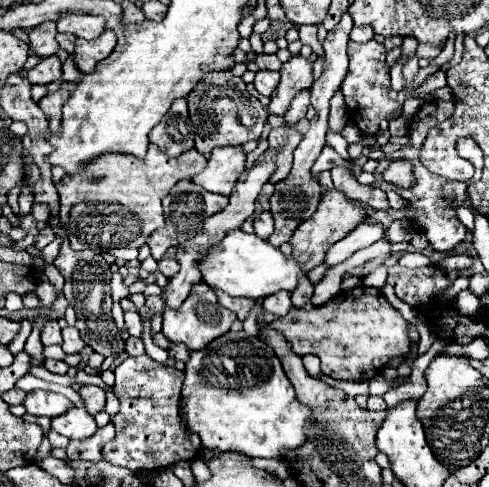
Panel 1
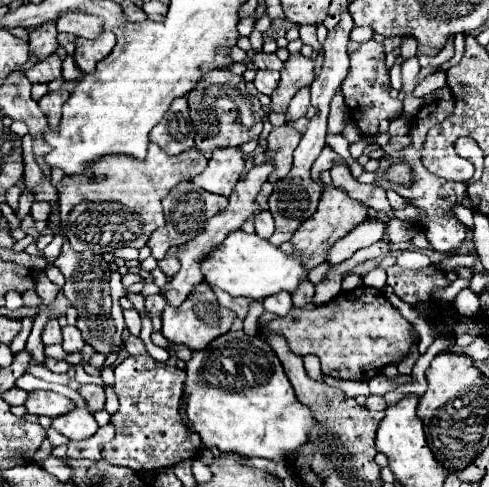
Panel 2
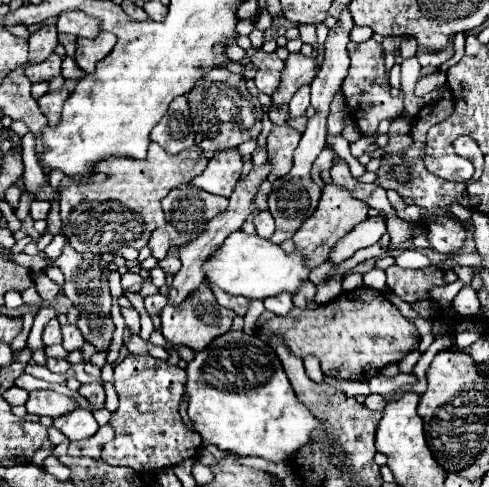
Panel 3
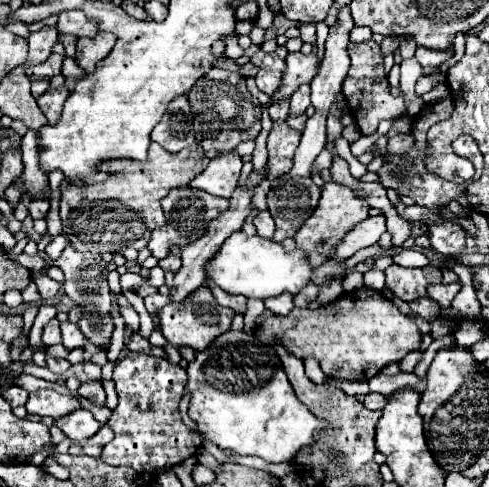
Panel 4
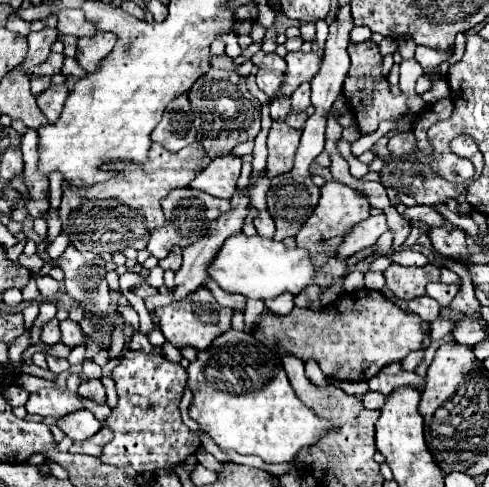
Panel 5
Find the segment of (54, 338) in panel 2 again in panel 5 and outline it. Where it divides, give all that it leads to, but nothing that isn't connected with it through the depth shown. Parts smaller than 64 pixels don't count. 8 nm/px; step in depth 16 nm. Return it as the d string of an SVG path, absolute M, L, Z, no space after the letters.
M52 318L48 324L42 326L40 338L46 344L58 344L60 342L60 328L58 328L58 320L56 318Z

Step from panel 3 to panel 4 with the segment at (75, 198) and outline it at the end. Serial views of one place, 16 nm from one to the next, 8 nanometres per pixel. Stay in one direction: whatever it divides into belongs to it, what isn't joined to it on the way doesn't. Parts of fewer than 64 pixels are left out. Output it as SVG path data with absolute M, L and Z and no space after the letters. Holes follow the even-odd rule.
M152 142L150 150L148 150L148 160L146 162L128 162L128 160L110 160L106 162L102 168L106 172L114 172L114 176L106 182L100 184L92 184L92 186L74 186L68 180L62 182L62 202L60 202L60 218L62 218L62 232L70 238L70 244L76 250L90 250L96 254L102 252L120 252L122 248L136 248L142 250L148 244L148 238L152 234L154 228L160 228L166 224L164 220L164 212L160 206L160 200L164 196L168 196L168 192L172 188L180 188L180 186L188 186L196 174L200 174L206 166L208 166L208 158L204 156L204 150L200 148L200 144L192 144L176 154L164 150L160 144ZM94 200L118 200L124 206L94 206Z

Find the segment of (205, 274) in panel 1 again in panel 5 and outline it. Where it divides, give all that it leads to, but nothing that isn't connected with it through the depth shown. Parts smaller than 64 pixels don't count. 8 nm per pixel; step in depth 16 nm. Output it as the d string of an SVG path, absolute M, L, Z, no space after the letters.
M236 234L230 236L220 248L216 260L212 262L210 276L218 282L218 286L226 292L236 292L246 298L270 300L284 292L300 294L306 286L314 284L318 268L312 264L310 252L306 248L286 248L282 242L272 238L264 238L260 234L246 236Z

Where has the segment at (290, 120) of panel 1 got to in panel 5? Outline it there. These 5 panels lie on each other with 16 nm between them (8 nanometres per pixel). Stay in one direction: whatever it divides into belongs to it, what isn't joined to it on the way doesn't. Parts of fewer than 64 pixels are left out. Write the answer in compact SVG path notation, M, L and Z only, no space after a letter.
M302 82L292 94L292 110L300 112L310 106L310 82Z

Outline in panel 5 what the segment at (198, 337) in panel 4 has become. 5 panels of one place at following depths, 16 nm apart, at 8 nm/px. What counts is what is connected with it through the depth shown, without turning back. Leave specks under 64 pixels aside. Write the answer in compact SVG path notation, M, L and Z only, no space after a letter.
M200 286L192 296L186 296L184 300L172 302L164 308L156 308L154 310L156 318L158 318L158 326L164 334L164 338L174 344L176 348L184 348L184 346L194 346L196 350L204 350L212 344L212 340L216 336L220 336L224 330L230 328L230 320L234 310L232 308L224 308L220 306L214 296L210 294L208 288Z

